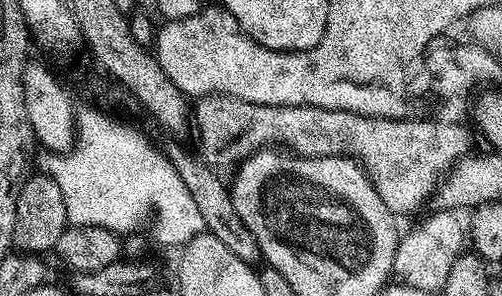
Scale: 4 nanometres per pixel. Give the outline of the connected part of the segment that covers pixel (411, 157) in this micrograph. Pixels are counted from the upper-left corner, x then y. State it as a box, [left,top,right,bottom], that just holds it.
[192,97,471,215]

